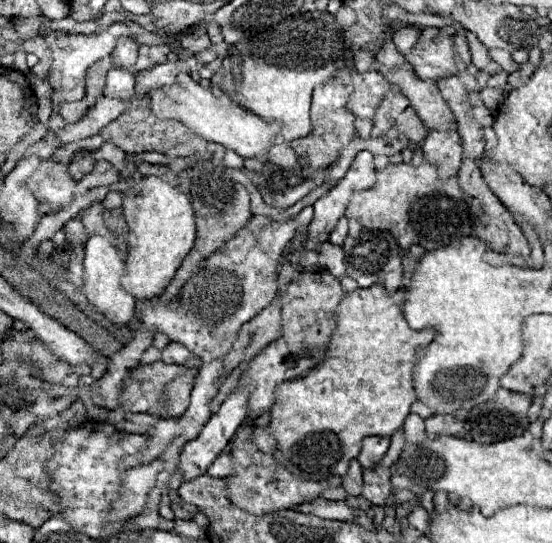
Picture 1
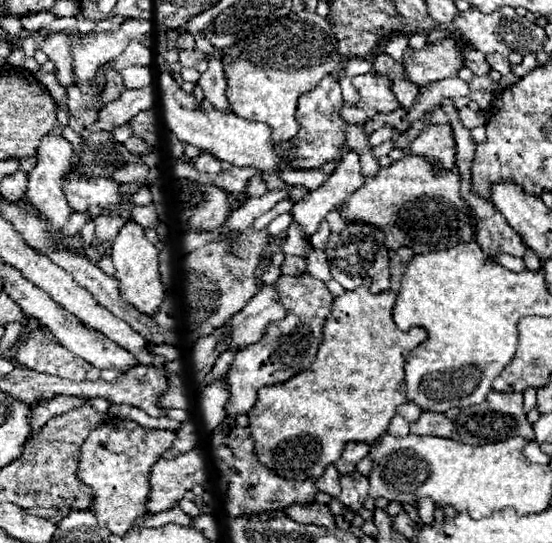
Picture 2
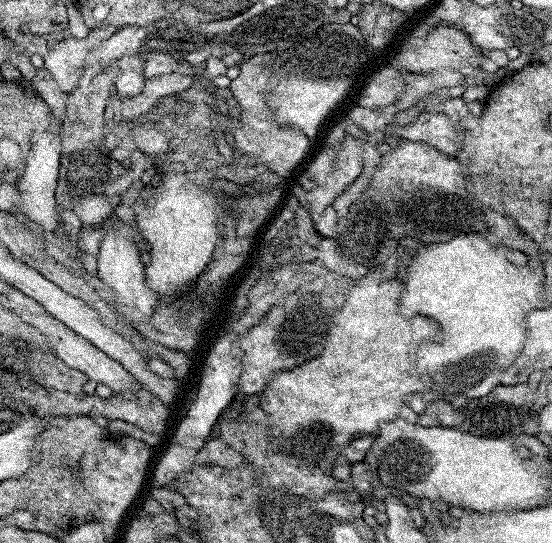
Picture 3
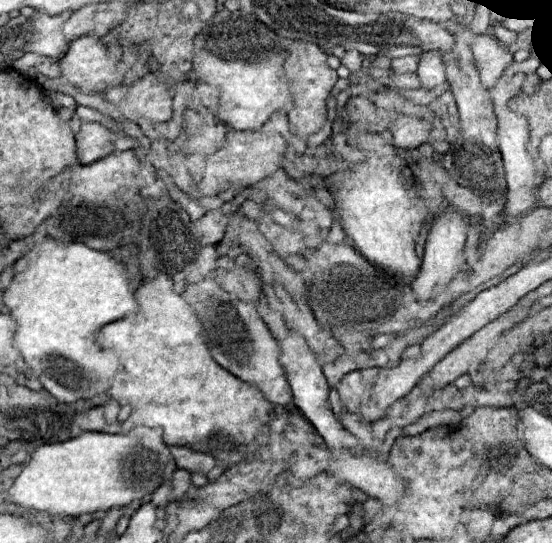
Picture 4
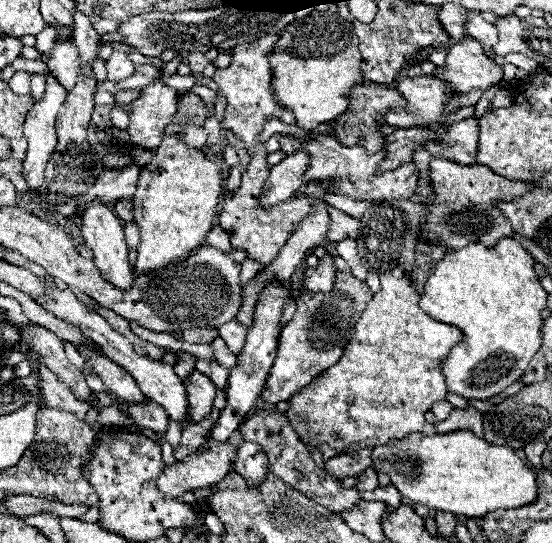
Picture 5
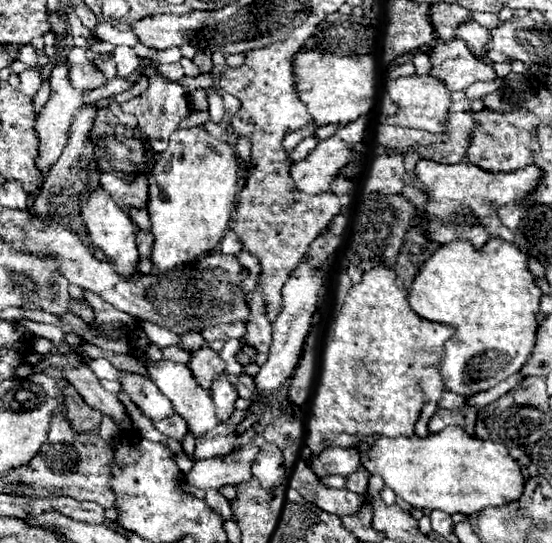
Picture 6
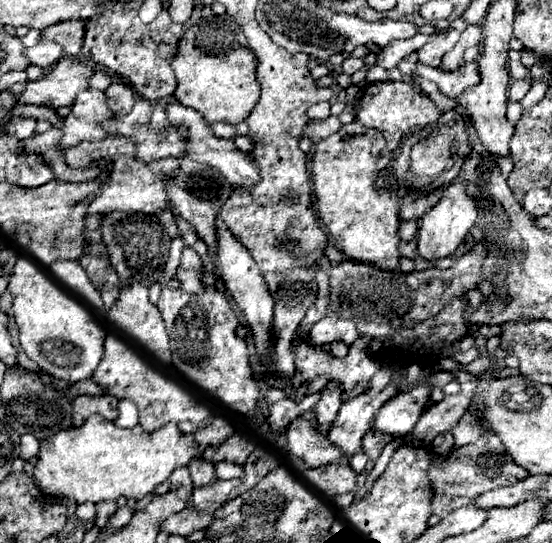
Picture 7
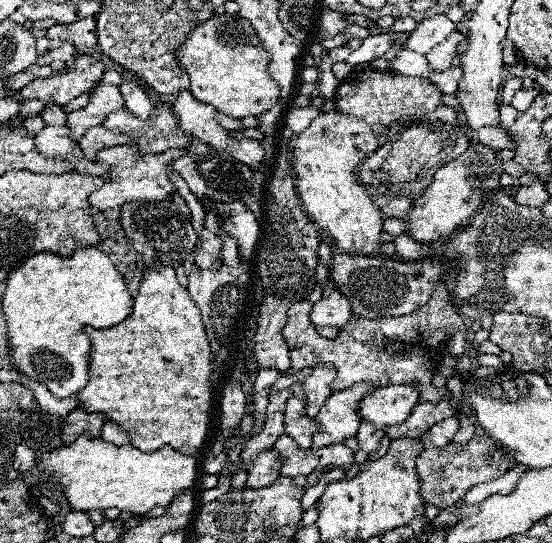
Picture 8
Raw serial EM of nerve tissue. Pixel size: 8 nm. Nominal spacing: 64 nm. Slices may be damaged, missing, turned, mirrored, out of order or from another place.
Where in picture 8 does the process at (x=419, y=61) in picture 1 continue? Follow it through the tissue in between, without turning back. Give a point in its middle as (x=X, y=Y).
(x=58, y=88)

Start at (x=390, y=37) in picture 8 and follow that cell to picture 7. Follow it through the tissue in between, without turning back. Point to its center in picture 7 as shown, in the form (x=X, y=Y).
(x=390, y=56)

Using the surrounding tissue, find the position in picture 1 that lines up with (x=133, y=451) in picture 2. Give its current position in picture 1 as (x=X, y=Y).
(x=110, y=455)

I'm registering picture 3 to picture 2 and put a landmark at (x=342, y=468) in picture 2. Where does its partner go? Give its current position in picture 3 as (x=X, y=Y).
(x=353, y=457)

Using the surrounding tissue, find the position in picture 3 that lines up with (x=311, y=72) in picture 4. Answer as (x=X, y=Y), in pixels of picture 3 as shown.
(x=258, y=83)

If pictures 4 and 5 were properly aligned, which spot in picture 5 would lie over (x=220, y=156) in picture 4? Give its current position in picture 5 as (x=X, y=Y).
(x=331, y=156)

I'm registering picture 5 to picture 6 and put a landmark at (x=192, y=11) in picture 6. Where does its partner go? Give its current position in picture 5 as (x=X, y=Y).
(x=186, y=10)

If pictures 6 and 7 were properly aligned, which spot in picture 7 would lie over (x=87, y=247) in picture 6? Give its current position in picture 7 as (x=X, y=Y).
(x=466, y=252)

